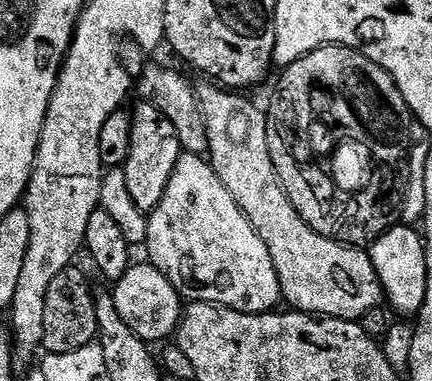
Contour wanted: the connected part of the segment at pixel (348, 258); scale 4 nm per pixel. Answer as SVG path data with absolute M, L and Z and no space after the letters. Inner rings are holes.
M203 82L207 84L199 84L197 91L199 94L199 109L205 118L205 126L207 127L207 152L209 153L209 163L211 169L217 174L217 178L221 178L221 182L225 186L225 190L229 190L229 194L233 194L233 202L237 202L237 206L241 206L241 210L245 214L245 218L249 218L249 222L253 226L253 230L257 230L257 234L261 238L261 242L265 242L265 246L269 246L269 256L273 258L273 264L277 270L277 278L279 279L279 290L284 301L288 300L290 307L297 312L305 312L316 318L326 318L329 320L354 320L362 321L363 315L369 310L380 307L381 301L384 299L384 292L381 282L378 280L377 270L374 269L370 255L362 247L352 246L350 244L338 244L336 240L325 238L321 234L314 232L311 227L301 218L301 214L291 205L289 198L286 196L285 190L279 181L278 174L275 173L273 159L269 152L269 134L266 133L267 113L262 107L258 108L251 100L246 100L246 95L240 94L235 90L228 90L215 82Z

